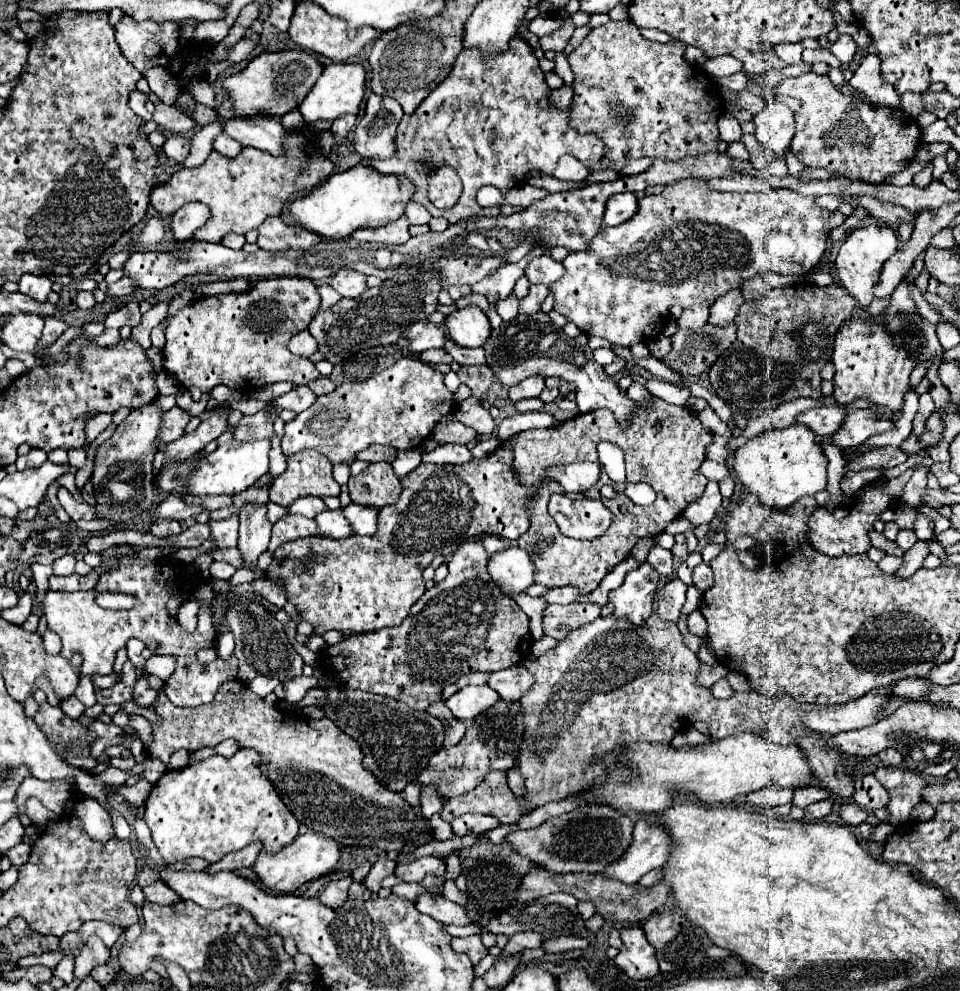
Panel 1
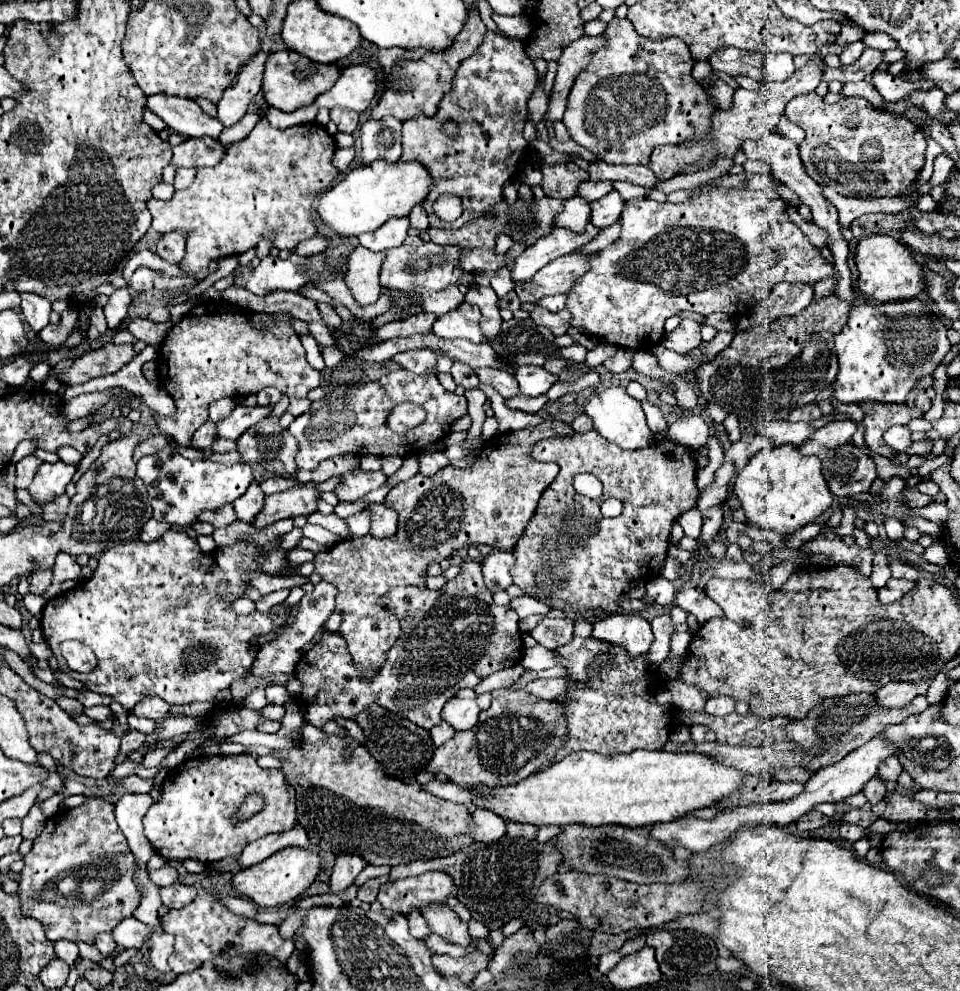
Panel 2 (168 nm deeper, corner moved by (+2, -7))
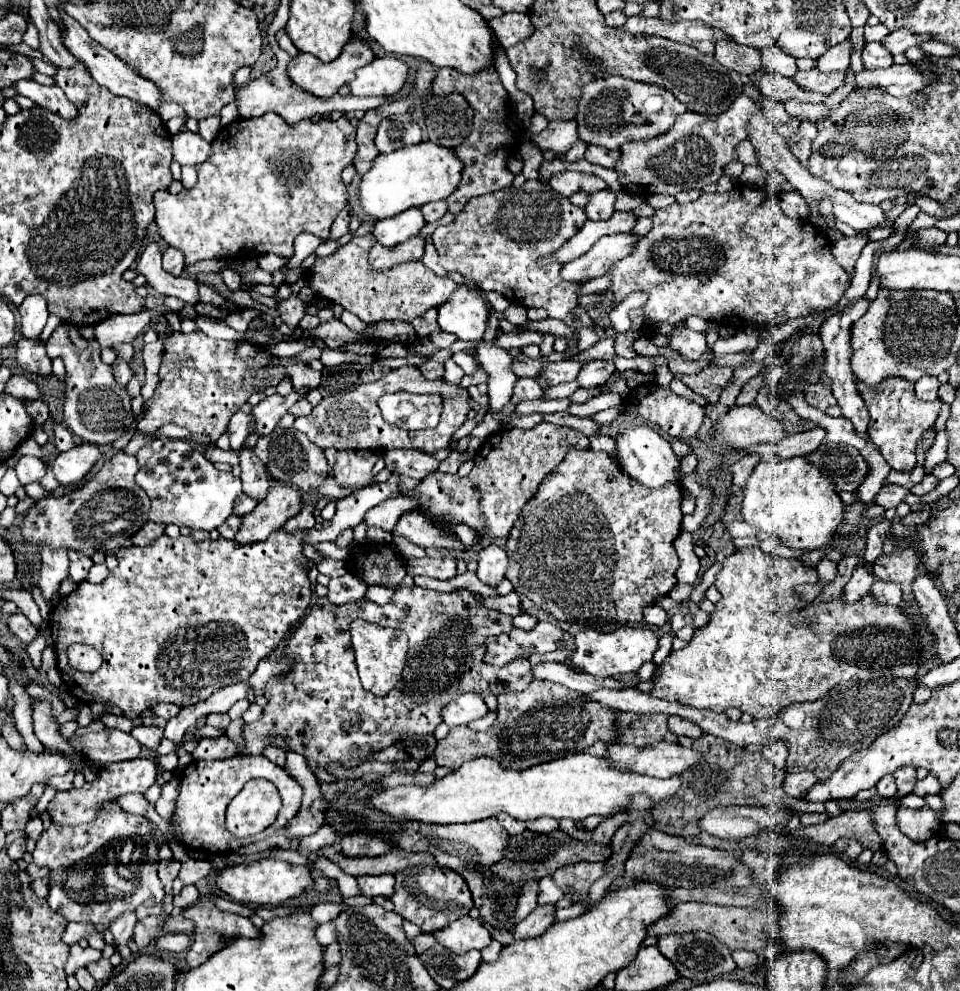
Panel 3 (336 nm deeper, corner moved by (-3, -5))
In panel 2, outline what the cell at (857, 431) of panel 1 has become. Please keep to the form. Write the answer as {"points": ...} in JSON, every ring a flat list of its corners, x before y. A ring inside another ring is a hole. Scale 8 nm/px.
{"points":[[842,420,826,424,824,428,816,430,804,444,798,446,800,454,818,454,820,450,832,450,842,444,848,444,852,440,852,434,856,432,856,422]]}

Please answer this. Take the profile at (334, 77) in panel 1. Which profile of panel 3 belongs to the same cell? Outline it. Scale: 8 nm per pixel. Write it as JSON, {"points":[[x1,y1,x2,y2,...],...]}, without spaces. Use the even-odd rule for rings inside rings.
{"points":[[375,58,371,64,359,68,347,86,351,88,351,96,391,96,405,84,407,70,409,66,399,58]]}

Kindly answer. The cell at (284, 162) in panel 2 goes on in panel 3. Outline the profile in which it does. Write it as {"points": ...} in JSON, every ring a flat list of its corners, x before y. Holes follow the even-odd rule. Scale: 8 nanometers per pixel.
{"points":[[267,112,259,118,235,120,221,128,213,140,211,156,197,166,199,180,191,190,179,194,167,190,155,192,157,230,169,246,179,248,185,254,187,264,197,264,201,260,251,258,267,252,291,258,297,234,311,232,323,240,329,238,333,220,345,208,341,170,353,164,355,152,355,126,347,118,325,118,317,124,311,120,287,124,279,114]]}

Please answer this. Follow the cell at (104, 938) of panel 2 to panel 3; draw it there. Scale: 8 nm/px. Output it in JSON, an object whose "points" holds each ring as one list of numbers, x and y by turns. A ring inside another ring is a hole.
{"points":[[129,912,129,914,123,914,121,918,117,918,109,930,113,934,113,946,123,946,129,942,129,938,133,936,133,928,137,924,137,918,135,918,135,912]]}

